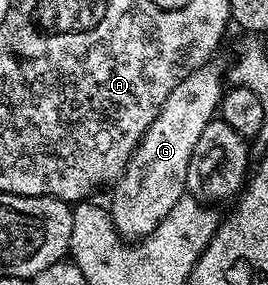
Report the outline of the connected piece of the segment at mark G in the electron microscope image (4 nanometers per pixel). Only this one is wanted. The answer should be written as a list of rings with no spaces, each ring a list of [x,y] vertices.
[[[203,64],[201,69],[172,87],[172,95],[164,99],[164,107],[160,107],[156,119],[152,119],[148,131],[140,139],[122,177],[114,182],[108,217],[121,238],[148,236],[187,192],[188,163],[196,151],[200,131],[204,131],[209,121],[215,120],[224,92],[224,69],[214,64]]]

